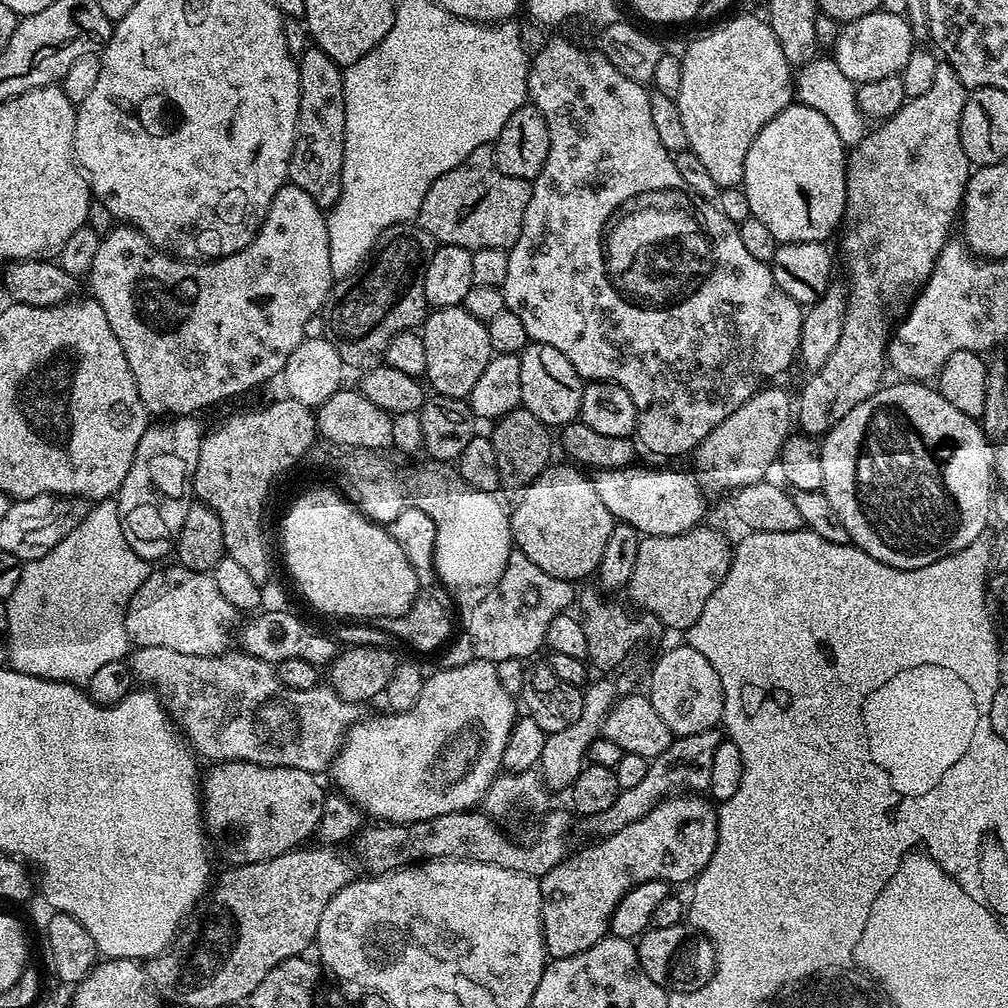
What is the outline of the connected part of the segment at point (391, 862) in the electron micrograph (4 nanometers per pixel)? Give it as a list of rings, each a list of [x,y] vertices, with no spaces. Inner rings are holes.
[[[483,810],[442,814],[438,818],[409,824],[384,822],[379,825],[381,828],[365,826],[356,833],[355,855],[364,859],[365,866],[369,868],[367,871],[372,874],[396,872],[400,868],[423,864],[425,860],[469,860],[539,878],[554,870],[554,866],[561,864],[569,855],[568,831],[574,828],[574,816],[571,811],[568,812],[549,811],[543,817],[544,825],[533,844],[519,844],[511,840],[503,832],[505,829]]]

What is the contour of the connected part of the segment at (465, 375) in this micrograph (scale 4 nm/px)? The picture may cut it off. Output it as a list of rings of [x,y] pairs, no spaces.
[[[463,306],[437,308],[424,317],[422,335],[426,342],[427,387],[437,396],[465,399],[470,390],[474,390],[482,370],[486,370],[486,362],[494,355],[488,325],[478,322]]]

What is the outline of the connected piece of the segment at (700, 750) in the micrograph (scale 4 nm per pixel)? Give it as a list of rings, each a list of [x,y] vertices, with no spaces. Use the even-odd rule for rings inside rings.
[[[719,727],[710,730],[702,730],[702,734],[686,734],[677,736],[669,748],[662,750],[648,765],[643,782],[621,788],[618,798],[614,803],[602,810],[602,814],[583,817],[579,821],[578,828],[589,832],[592,838],[606,837],[610,834],[618,834],[618,830],[630,826],[630,822],[638,822],[638,818],[646,818],[654,806],[658,806],[668,797],[677,794],[704,794],[710,786],[710,774],[714,767],[714,754],[718,751],[722,739]]]

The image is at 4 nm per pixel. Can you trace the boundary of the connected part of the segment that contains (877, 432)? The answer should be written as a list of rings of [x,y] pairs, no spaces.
[[[896,382],[882,386],[866,402],[854,406],[842,422],[838,422],[832,428],[829,428],[823,437],[820,453],[822,454],[822,482],[823,494],[830,498],[830,506],[834,506],[834,511],[838,518],[842,518],[842,526],[846,526],[846,534],[849,541],[855,544],[870,558],[878,558],[878,562],[886,562],[886,566],[895,568],[917,568],[918,566],[930,566],[930,562],[938,562],[938,558],[954,554],[970,542],[981,539],[985,535],[984,527],[992,516],[992,501],[994,499],[994,477],[996,470],[994,468],[994,444],[988,439],[988,435],[980,428],[980,421],[975,416],[962,414],[962,410],[957,410],[955,406],[950,406],[946,398],[935,387],[929,386],[924,382]]]

